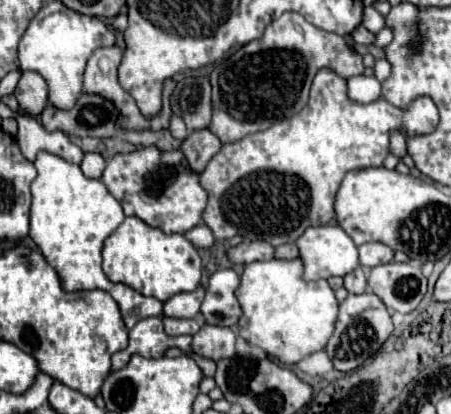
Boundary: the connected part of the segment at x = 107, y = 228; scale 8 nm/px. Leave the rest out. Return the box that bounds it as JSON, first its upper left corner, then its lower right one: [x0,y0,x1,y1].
[31,152,163,328]

